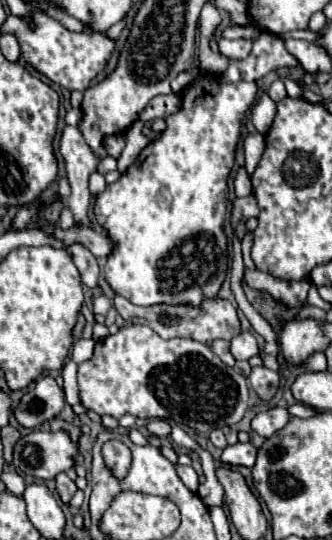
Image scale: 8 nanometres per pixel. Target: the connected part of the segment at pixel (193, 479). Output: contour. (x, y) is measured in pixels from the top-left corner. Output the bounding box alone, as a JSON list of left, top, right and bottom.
[176,465,198,491]

